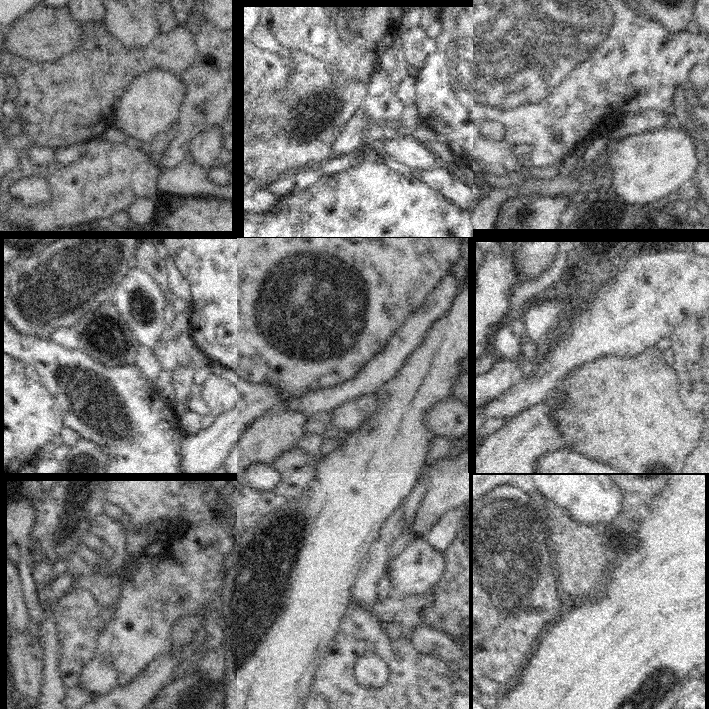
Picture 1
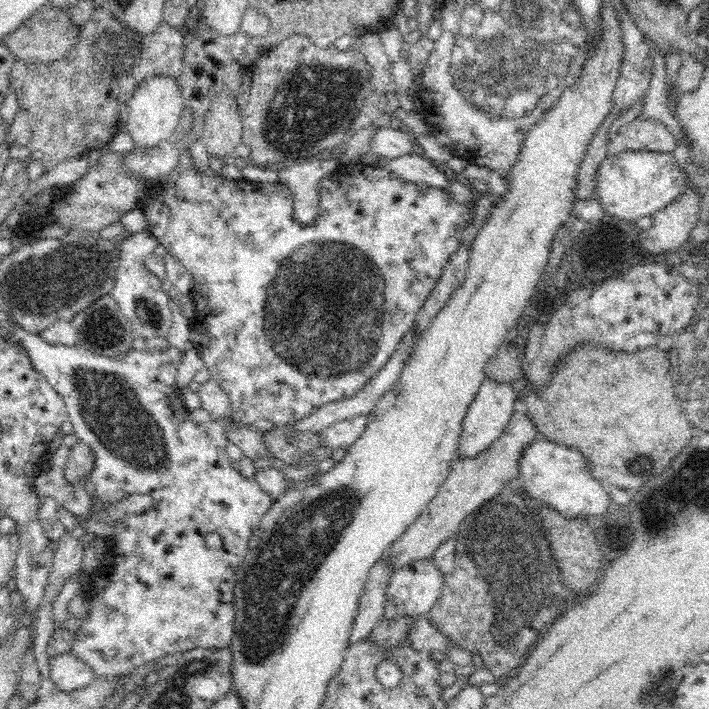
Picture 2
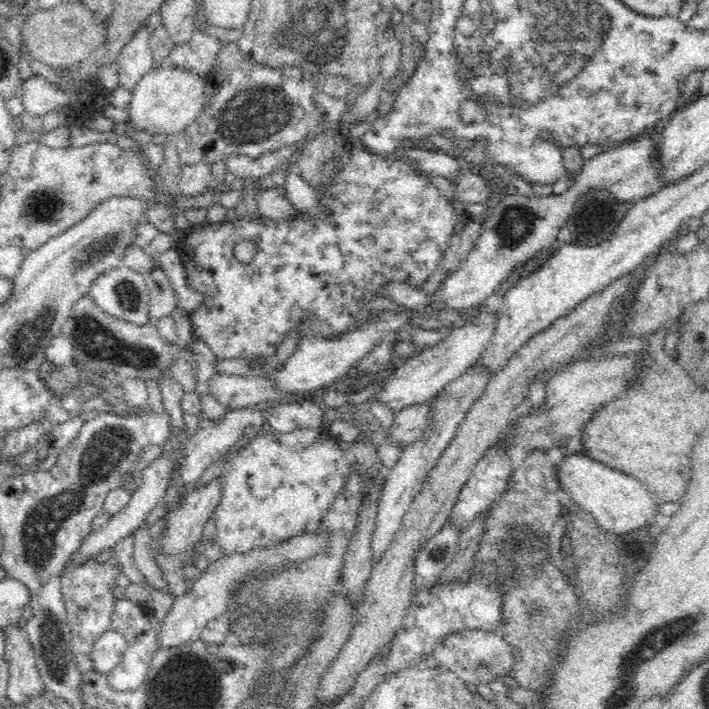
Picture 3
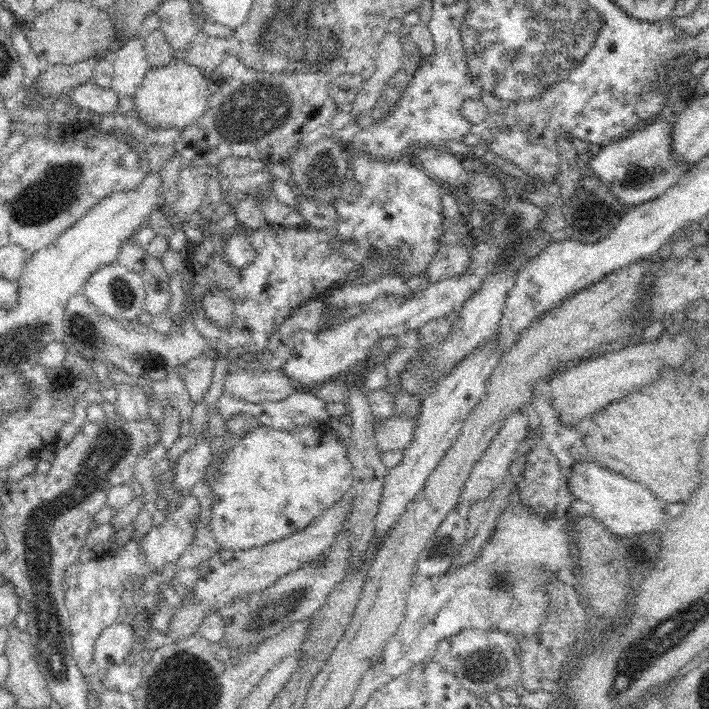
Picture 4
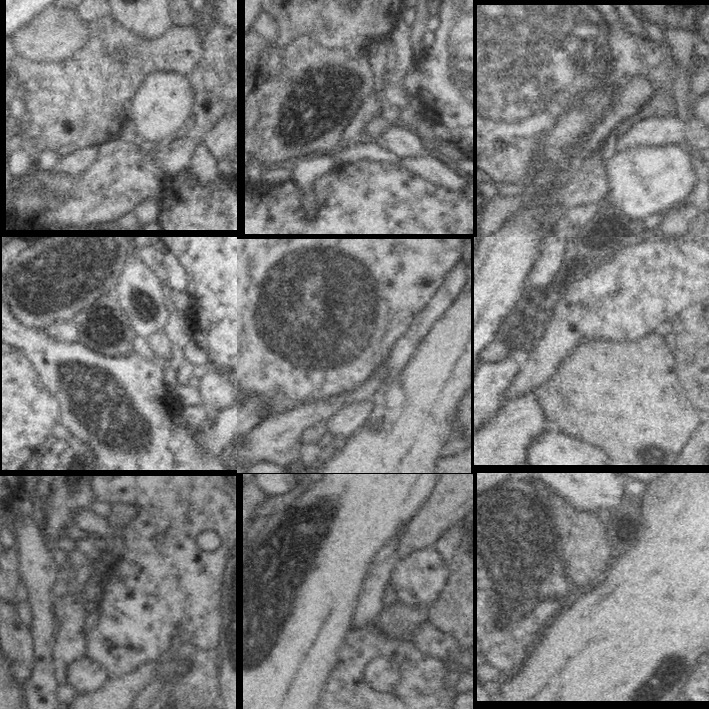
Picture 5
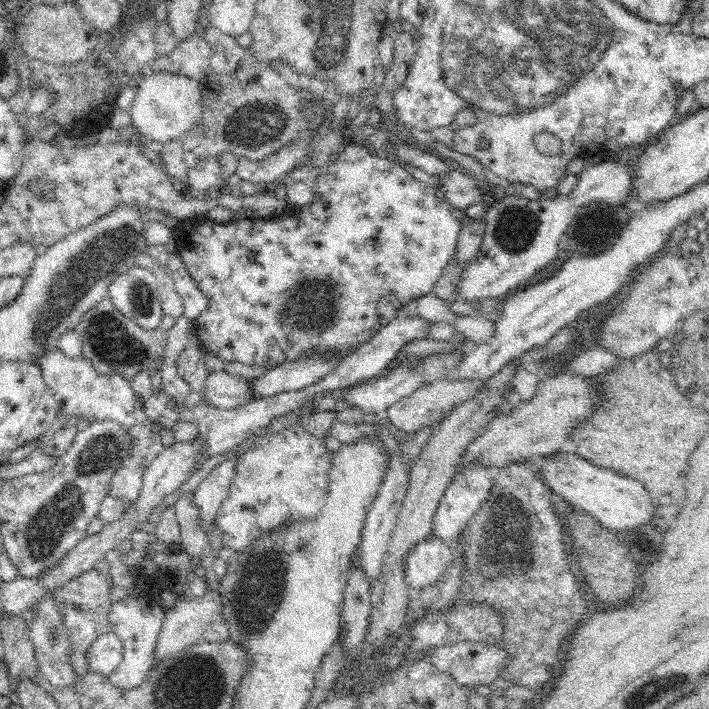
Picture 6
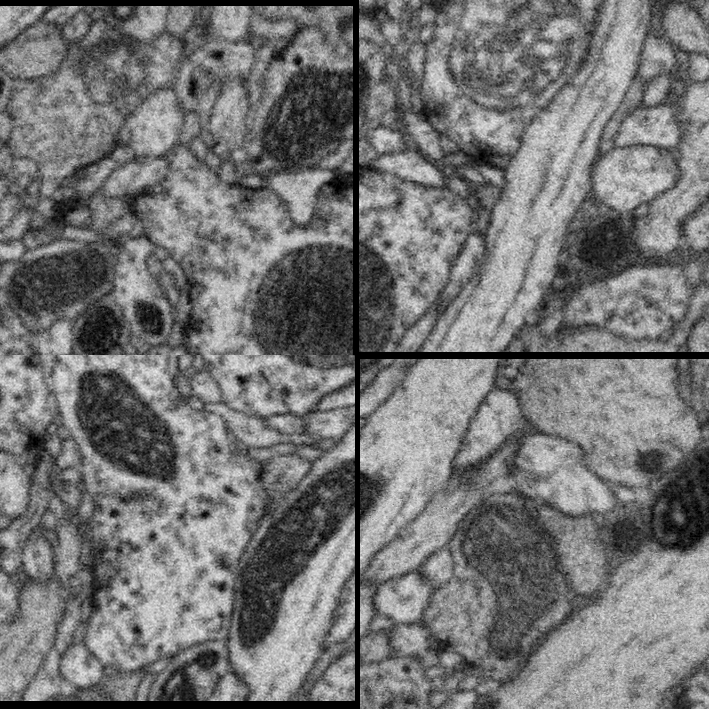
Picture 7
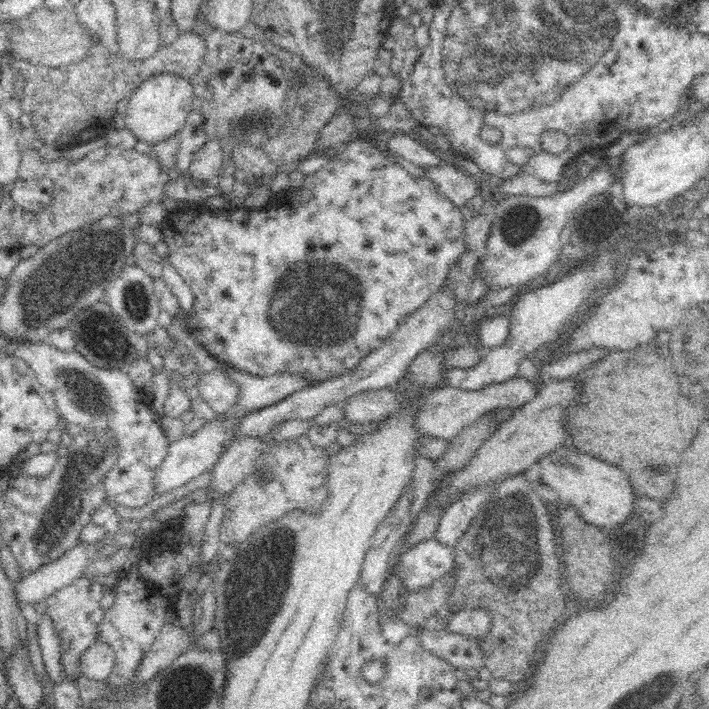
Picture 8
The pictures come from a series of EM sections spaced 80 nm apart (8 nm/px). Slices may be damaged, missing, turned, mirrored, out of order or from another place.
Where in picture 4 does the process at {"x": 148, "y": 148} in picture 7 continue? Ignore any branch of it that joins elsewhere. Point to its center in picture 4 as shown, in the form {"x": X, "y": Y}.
{"x": 173, "y": 96}

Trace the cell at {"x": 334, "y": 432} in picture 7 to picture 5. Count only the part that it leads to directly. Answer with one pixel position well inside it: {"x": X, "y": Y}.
{"x": 349, "y": 421}

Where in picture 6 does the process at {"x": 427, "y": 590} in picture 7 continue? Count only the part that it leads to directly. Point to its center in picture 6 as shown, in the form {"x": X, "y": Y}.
{"x": 431, "y": 559}

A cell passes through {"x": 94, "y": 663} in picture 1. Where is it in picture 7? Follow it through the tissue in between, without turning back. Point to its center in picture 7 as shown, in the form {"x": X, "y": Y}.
{"x": 81, "y": 670}

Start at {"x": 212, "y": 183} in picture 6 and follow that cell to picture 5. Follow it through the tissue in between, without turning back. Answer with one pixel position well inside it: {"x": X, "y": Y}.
{"x": 225, "y": 138}

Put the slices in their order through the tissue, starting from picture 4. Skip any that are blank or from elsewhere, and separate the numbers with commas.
4, 3, 6, 8, 1, 5, 2, 7

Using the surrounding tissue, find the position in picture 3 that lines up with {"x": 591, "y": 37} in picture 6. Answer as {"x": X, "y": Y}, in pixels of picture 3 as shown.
{"x": 595, "y": 31}

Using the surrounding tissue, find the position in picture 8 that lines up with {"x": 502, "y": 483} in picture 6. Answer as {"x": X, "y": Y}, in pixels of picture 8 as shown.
{"x": 512, "y": 483}

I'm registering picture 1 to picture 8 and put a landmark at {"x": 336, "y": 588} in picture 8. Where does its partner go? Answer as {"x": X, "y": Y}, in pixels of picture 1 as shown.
{"x": 332, "y": 588}

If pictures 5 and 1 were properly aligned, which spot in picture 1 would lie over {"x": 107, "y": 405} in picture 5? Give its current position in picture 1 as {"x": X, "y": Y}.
{"x": 109, "y": 411}

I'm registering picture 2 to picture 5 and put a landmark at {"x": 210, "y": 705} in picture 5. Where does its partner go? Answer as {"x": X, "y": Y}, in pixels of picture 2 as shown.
{"x": 216, "y": 702}

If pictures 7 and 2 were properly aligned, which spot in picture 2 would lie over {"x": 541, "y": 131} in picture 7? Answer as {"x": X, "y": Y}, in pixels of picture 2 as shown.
{"x": 538, "y": 137}

